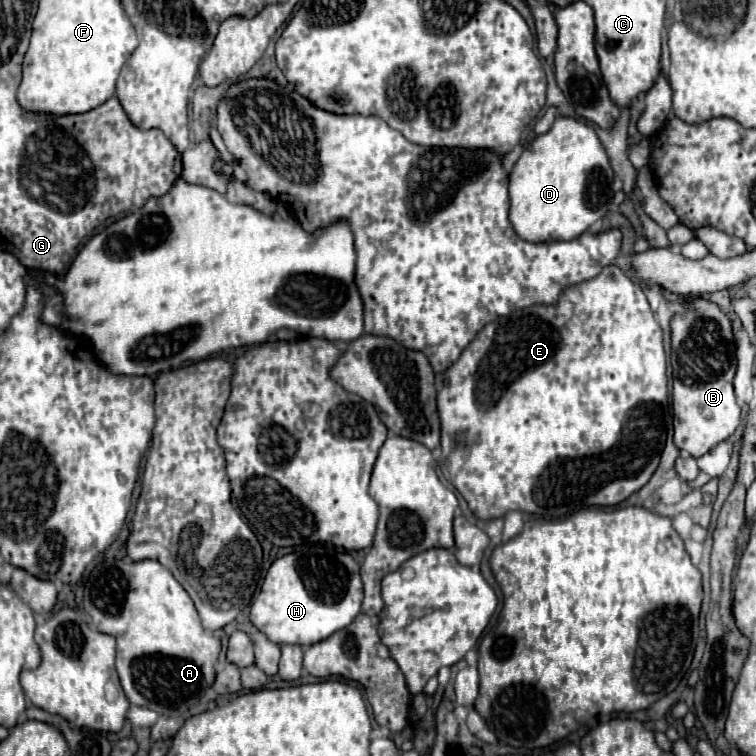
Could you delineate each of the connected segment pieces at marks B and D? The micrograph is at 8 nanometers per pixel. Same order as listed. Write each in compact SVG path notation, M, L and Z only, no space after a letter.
M698 296L690 298L682 314L674 314L670 320L672 328L672 410L674 410L674 444L686 450L690 456L700 458L718 442L728 440L740 426L740 406L734 396L734 374L736 374L736 344L732 334L730 318L710 300Z
M558 116L552 128L538 136L518 158L510 172L510 222L526 242L574 240L596 220L604 218L612 204L614 172L592 126Z

